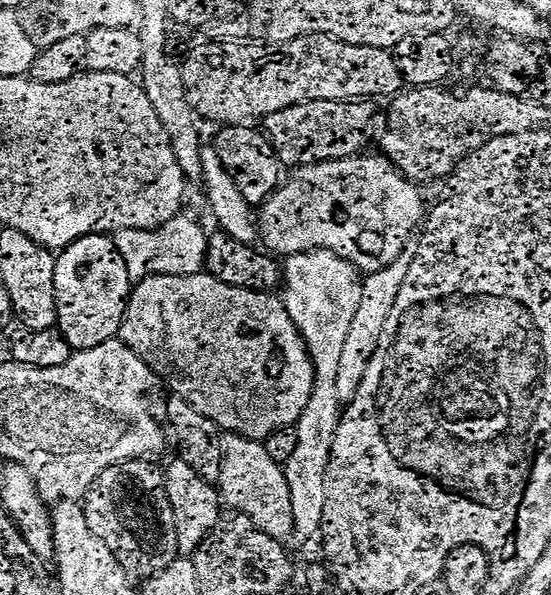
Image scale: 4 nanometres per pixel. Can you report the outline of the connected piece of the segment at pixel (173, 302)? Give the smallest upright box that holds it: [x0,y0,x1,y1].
[118,271,314,441]

